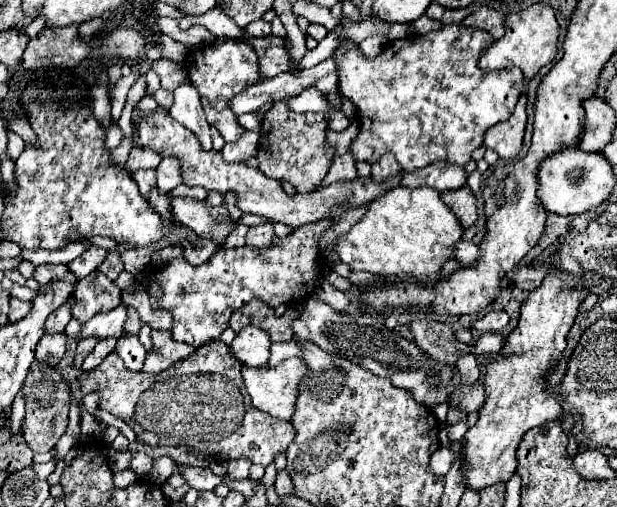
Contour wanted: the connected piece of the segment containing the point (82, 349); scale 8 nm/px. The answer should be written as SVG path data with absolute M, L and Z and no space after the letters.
M83 339L77 343L77 349L75 349L75 357L73 357L73 367L81 367L83 359L93 351L93 347L97 345L97 339Z

